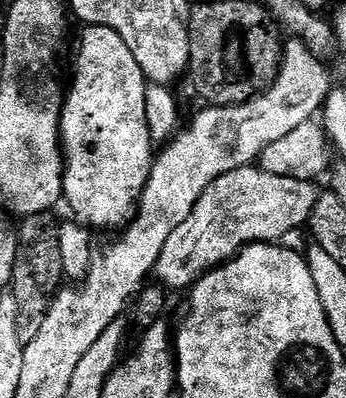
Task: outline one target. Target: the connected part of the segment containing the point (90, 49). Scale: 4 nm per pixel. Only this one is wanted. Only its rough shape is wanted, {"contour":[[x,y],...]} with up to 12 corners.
{"contour":[[105,22],[60,104],[79,221],[131,213],[149,176],[146,73]]}

